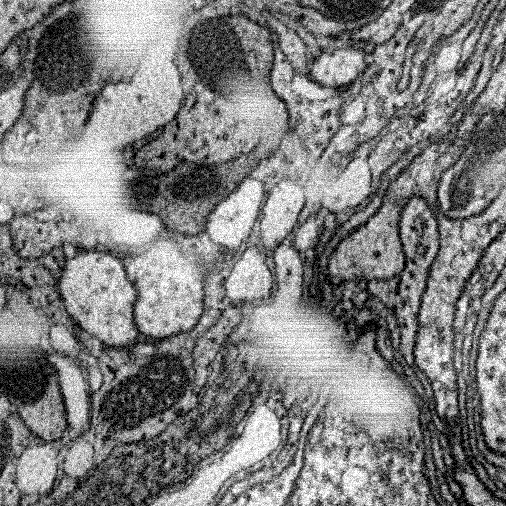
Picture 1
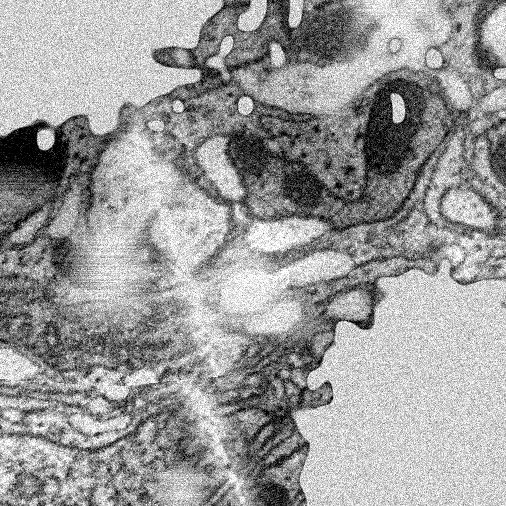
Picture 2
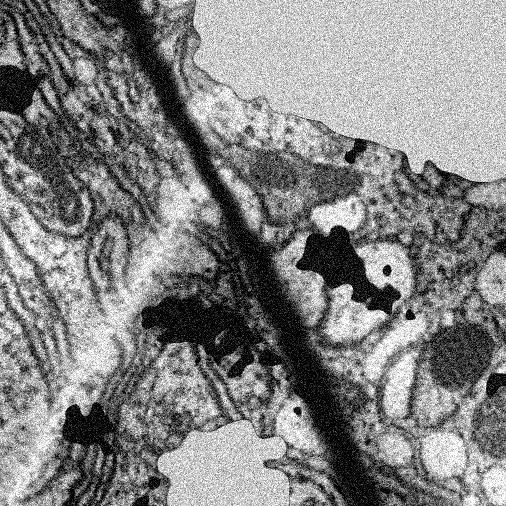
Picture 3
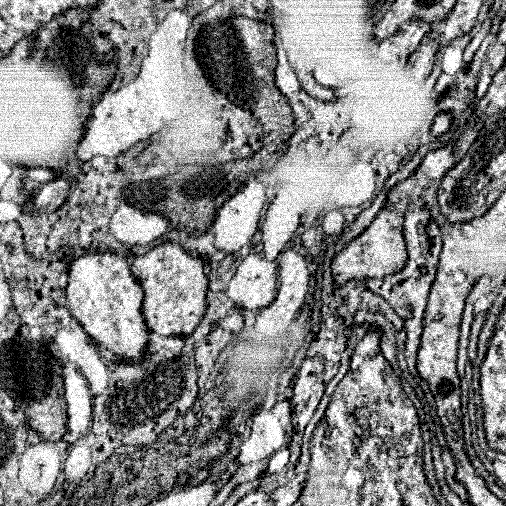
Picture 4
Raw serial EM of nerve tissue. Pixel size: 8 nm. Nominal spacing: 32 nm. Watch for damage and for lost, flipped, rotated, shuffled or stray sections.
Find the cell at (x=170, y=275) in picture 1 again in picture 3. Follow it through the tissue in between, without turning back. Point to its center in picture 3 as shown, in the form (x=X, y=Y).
(x=293, y=280)

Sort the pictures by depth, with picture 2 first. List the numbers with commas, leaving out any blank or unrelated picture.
2, 4, 3, 1

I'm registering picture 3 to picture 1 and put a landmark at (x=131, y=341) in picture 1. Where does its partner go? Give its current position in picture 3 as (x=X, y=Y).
(x=333, y=334)

